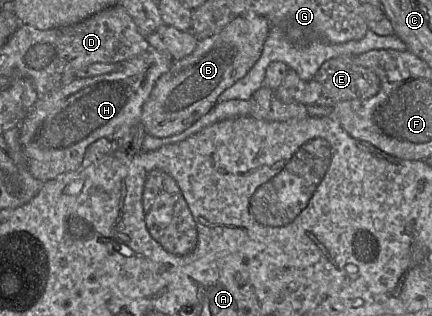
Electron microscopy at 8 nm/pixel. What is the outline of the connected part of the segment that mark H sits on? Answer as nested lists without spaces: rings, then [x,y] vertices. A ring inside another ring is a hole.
[[[150,47],[122,62],[119,71],[95,77],[76,78],[68,85],[40,96],[18,128],[19,142],[26,156],[30,174],[46,183],[62,174],[74,172],[81,166],[87,148],[102,138],[114,142],[119,151],[135,153],[131,145],[134,140],[133,130],[135,125],[141,122],[143,105],[156,81],[169,70],[172,61],[169,55]]]

